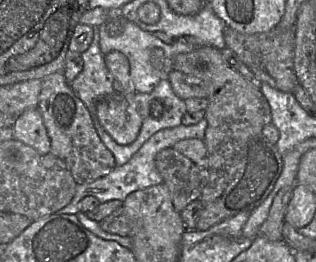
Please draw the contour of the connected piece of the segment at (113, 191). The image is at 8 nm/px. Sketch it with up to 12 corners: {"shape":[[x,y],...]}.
{"shape":[[207,121],[156,132],[125,164],[77,184],[56,213],[76,215],[85,196],[123,202],[163,183],[156,155],[183,139],[203,140]]}

